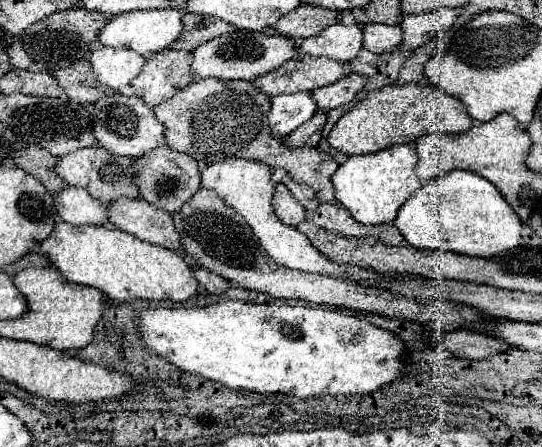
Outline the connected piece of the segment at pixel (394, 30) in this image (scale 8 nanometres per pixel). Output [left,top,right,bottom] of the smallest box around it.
[361,24,403,54]

